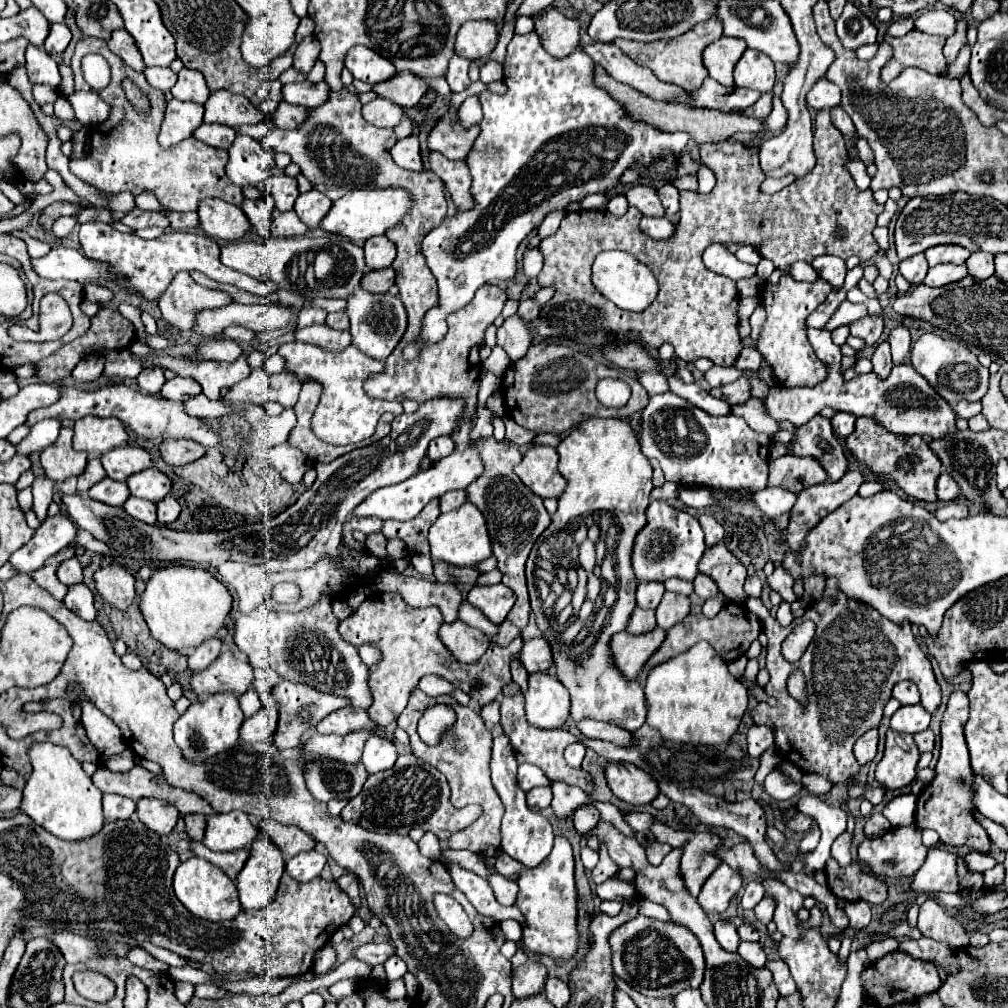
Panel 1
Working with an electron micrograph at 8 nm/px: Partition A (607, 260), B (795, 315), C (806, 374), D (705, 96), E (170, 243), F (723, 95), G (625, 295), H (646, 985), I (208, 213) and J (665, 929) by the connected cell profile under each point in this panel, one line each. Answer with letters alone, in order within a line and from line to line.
A G
B C
D F
E
H J
I

